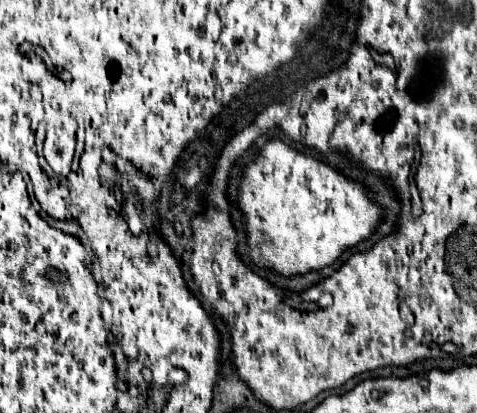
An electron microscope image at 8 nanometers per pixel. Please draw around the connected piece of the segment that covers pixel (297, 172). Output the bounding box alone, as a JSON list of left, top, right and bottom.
[238,138,382,274]

